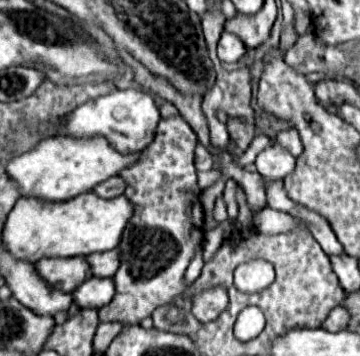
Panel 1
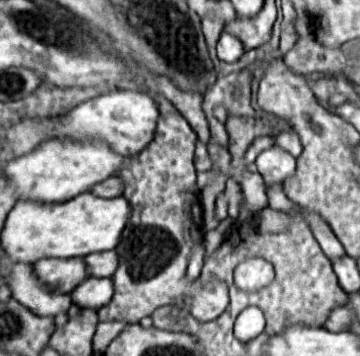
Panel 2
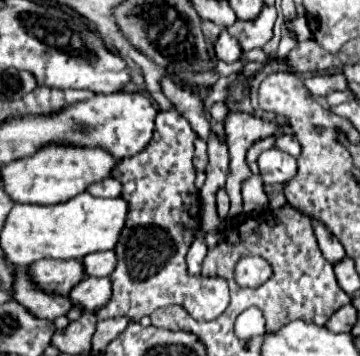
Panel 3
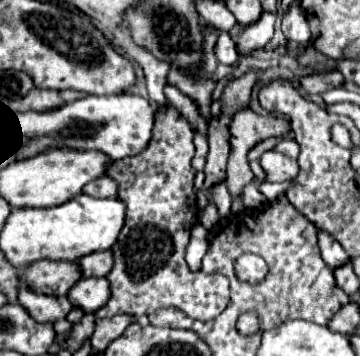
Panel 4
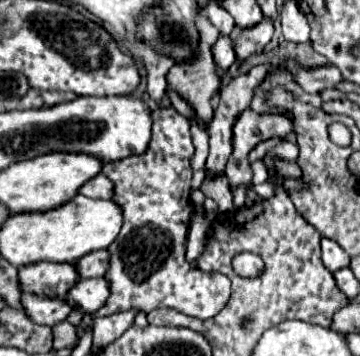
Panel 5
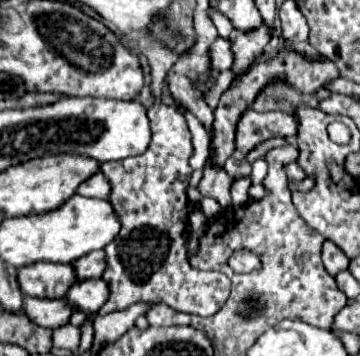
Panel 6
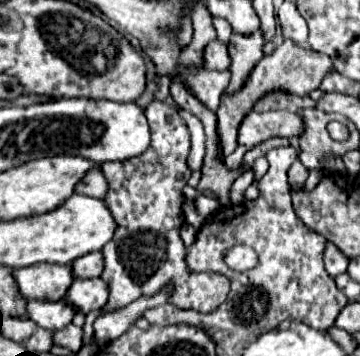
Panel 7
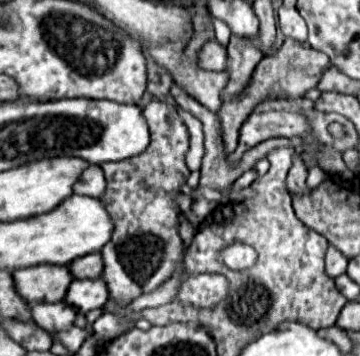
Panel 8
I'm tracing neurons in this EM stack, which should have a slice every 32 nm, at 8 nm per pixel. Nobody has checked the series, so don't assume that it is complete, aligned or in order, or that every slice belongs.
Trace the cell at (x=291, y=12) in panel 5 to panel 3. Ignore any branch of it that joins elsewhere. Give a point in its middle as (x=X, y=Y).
(x=300, y=27)

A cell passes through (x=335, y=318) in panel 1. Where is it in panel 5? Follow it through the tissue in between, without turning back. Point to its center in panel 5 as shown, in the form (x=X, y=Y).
(x=349, y=321)

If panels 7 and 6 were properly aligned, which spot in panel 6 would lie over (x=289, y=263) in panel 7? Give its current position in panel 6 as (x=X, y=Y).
(x=289, y=263)

